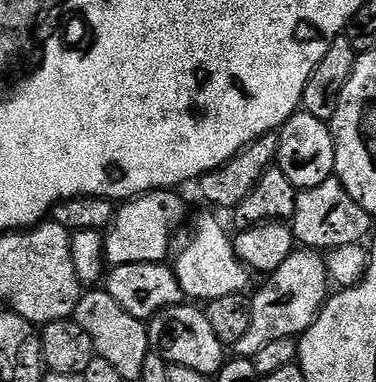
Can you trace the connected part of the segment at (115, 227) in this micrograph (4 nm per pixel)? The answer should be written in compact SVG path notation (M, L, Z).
M174 190L151 191L148 195L138 195L136 199L126 200L116 210L115 219L105 232L103 240L103 257L111 267L121 265L137 265L138 263L161 263L168 257L167 250L171 247L171 238L175 235L175 230L183 223L187 211L183 208L183 203L178 199Z

